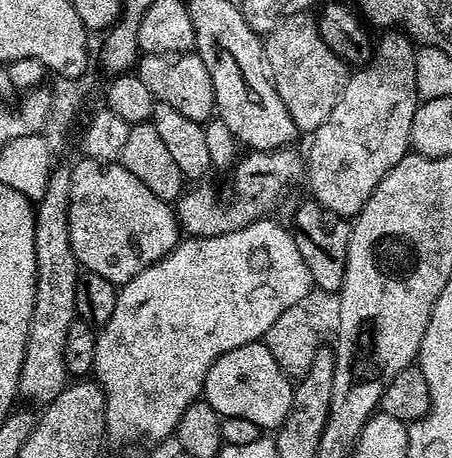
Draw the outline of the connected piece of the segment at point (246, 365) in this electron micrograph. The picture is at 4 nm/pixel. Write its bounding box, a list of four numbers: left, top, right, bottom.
[203,341,294,430]

